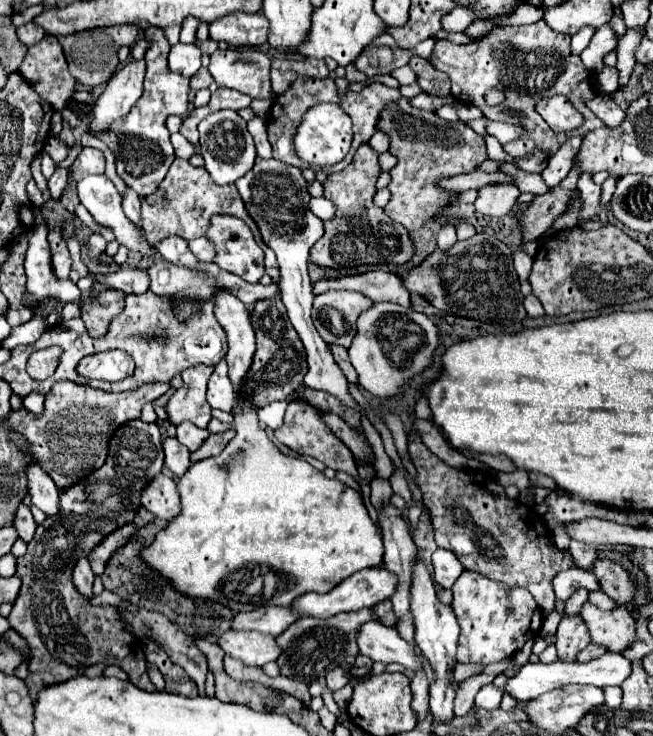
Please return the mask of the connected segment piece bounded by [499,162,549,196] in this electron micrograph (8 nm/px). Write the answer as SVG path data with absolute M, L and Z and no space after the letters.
M503 162L503 164L499 166L499 170L501 170L503 174L513 176L515 186L519 188L519 192L531 192L531 194L537 196L537 194L545 194L545 192L549 190L539 174L523 172L521 168L517 168L517 166L513 166L513 164L507 164L507 162Z

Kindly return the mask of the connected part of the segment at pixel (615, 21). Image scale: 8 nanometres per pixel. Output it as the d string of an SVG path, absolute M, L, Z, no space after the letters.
M613 8L613 18L611 18L609 26L611 26L611 28L613 28L613 32L617 34L617 38L623 38L623 36L625 36L627 28L625 28L625 22L623 22L623 14L621 14L621 10L619 10L619 8Z

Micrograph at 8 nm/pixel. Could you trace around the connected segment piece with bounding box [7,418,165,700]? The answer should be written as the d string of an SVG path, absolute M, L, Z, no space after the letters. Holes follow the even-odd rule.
M135 418L119 426L109 442L105 464L77 484L59 490L59 514L47 516L45 522L37 526L33 540L27 544L27 554L17 558L17 576L23 584L7 620L11 628L31 642L33 658L29 662L29 676L25 682L33 700L43 686L73 678L73 668L78 668L79 674L83 673L85 668L82 666L99 662L99 656L105 662L127 670L129 680L141 690L157 690L147 676L143 646L135 634L123 628L127 624L119 618L117 608L95 608L85 602L73 586L71 572L79 556L89 554L91 548L97 546L109 532L131 522L135 510L141 506L139 494L143 486L161 472L163 458L157 424L147 424ZM85 648L91 652L85 654Z

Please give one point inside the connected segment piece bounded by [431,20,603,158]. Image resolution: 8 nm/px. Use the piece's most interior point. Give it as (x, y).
(527, 62)

